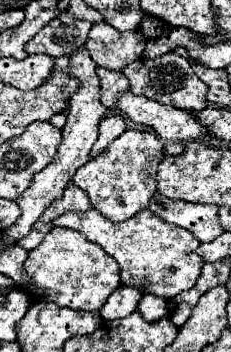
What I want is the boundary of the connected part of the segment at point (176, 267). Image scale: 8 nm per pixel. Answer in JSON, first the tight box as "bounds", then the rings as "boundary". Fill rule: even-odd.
{"bounds":[53,208,203,300],"boundary":[[[95,208],[87,212],[69,212],[55,218],[53,226],[65,226],[83,232],[91,242],[99,244],[109,256],[119,262],[121,268],[121,282],[125,286],[133,286],[143,294],[153,294],[171,300],[173,296],[189,290],[195,286],[203,258],[195,252],[199,240],[183,230],[181,226],[163,222],[163,218],[155,216],[151,210],[141,210],[125,222],[111,222],[103,218]]]}

